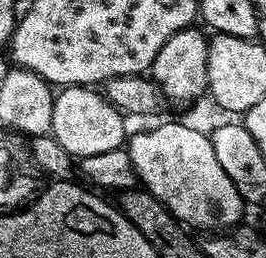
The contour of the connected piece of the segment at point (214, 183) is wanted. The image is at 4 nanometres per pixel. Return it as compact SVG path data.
M166 122L163 126L158 126L155 130L139 129L138 133L138 166L134 169L137 181L160 204L168 208L179 222L195 231L202 232L225 232L241 223L242 209L244 203L240 192L236 192L236 184L228 180L228 175L224 173L224 168L220 168L216 160L216 152L212 152L209 133L197 130L194 126L185 126L182 122Z

